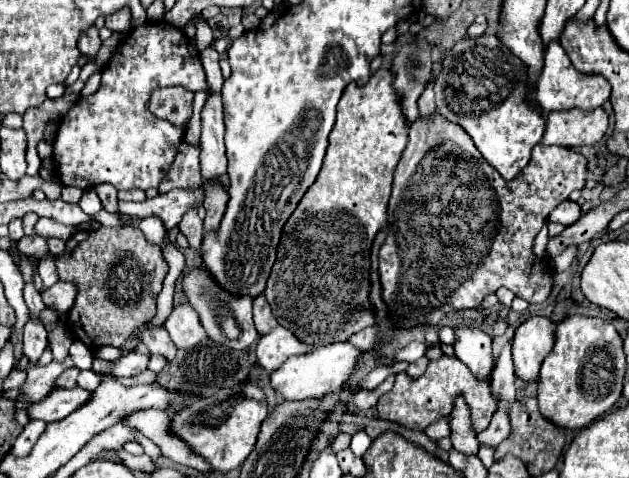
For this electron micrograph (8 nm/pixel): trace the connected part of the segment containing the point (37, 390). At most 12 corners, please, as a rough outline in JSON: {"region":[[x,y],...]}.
{"region":[[70,357],[46,367],[28,365],[18,397],[16,421],[26,425],[26,401],[46,397],[62,371],[74,367]]}

